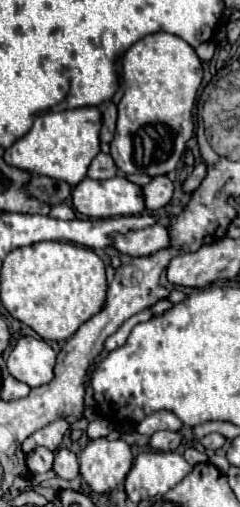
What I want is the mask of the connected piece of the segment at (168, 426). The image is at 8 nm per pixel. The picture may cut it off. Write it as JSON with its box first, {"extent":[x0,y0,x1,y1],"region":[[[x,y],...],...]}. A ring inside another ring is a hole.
{"extent":[137,410,181,436],"region":[[[169,410],[153,412],[153,414],[145,416],[137,426],[137,430],[141,434],[147,434],[147,436],[151,436],[157,430],[179,430],[179,428],[181,428],[181,420]]]}

